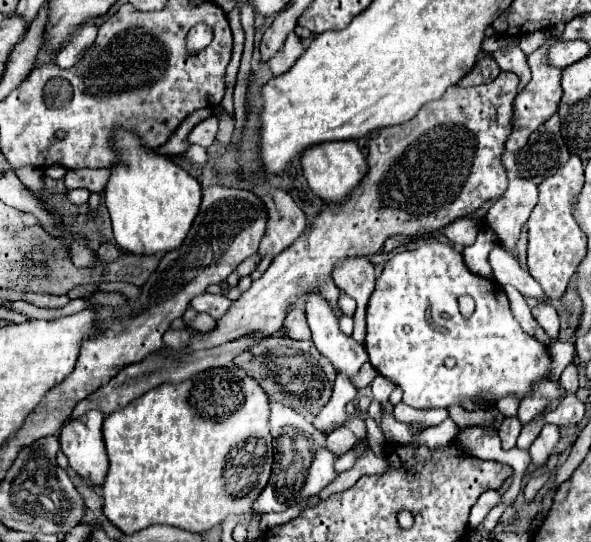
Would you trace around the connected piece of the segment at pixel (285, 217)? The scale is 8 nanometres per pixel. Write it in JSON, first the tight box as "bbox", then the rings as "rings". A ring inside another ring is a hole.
{"bbox":[252,186,308,256],"rings":[[[258,186],[252,188],[268,208],[268,232],[264,234],[258,254],[264,256],[278,256],[282,250],[292,246],[308,228],[304,212],[296,206],[290,194],[270,188]]]}

